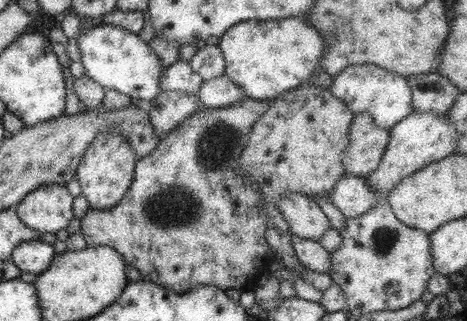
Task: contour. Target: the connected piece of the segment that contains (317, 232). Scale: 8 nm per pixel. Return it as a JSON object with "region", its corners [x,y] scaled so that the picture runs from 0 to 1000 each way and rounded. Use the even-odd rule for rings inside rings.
{"region":[[[617,598],[593,636],[627,732],[681,754],[709,710],[681,629],[655,604]]]}

